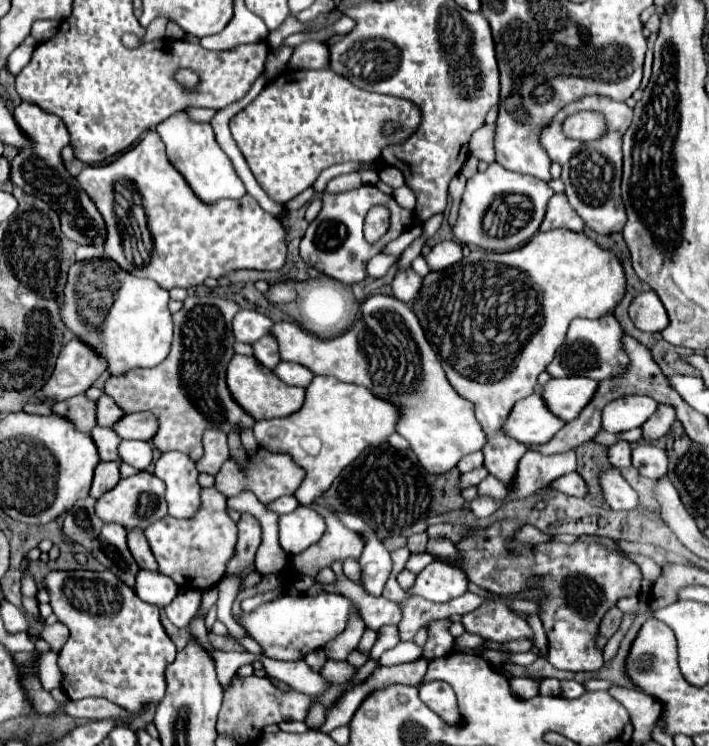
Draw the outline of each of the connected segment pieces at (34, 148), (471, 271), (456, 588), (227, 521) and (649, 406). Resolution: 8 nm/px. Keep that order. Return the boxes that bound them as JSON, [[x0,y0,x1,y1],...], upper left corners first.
[[10,103,106,249],[410,229,626,489],[408,561,468,603],[146,489,236,591],[602,395,658,433]]

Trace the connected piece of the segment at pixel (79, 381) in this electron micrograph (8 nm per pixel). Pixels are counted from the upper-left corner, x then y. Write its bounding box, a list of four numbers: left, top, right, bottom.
[32,339,106,403]

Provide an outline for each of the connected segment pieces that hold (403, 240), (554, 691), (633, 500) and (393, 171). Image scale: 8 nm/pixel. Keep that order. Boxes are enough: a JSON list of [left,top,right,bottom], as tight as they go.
[[383,227,422,257],[540,677,560,695],[600,469,640,511],[379,167,404,189]]

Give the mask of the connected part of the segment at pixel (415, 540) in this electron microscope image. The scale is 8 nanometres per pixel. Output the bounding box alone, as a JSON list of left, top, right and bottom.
[408,533,426,553]

